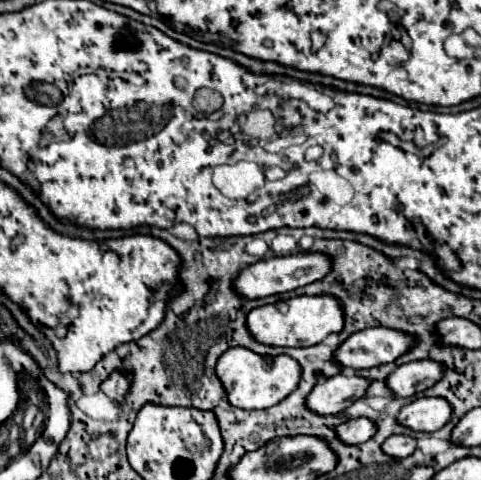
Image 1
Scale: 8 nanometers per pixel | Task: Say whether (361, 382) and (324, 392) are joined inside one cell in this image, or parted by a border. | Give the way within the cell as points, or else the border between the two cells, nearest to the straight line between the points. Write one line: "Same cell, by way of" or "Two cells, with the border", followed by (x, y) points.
Same cell, by way of (342, 384)

